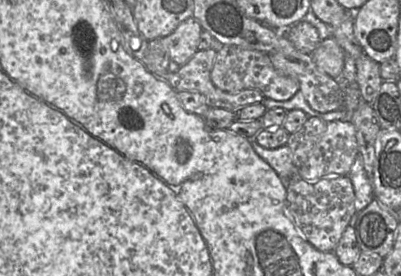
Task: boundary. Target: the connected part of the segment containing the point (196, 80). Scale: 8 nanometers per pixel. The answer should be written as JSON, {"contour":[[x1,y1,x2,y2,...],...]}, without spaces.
{"contour":[[213,49,198,50,175,72,166,71,164,74,154,75,176,92,189,91,201,94,211,108,221,108,235,113,245,106,261,103,264,96,258,90,225,92,216,88,210,77,215,57,216,52]]}

